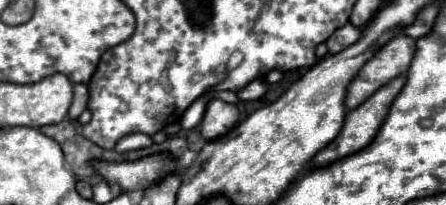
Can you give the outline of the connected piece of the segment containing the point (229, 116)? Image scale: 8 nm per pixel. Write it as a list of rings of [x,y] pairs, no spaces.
[[[212,99],[206,105],[204,119],[200,123],[200,133],[204,139],[218,139],[226,135],[238,123],[238,107],[222,99]]]

